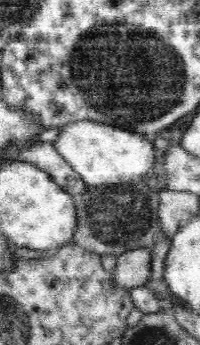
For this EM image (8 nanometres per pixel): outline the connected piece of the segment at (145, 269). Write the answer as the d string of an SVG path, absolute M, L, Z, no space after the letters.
M152 247L131 250L116 262L114 281L119 289L145 286L154 269L154 250Z

